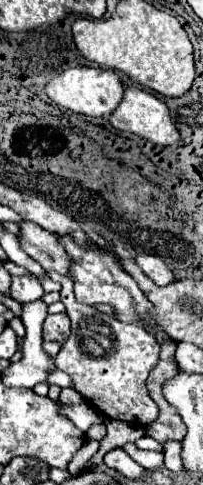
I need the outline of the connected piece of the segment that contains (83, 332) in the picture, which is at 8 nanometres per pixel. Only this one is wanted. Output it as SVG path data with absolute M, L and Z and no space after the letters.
M49 271L48 276L62 285L62 303L66 305L66 313L72 321L70 337L54 357L56 369L68 373L76 391L94 407L98 407L106 417L134 425L152 423L158 417L158 407L150 399L144 381L150 369L158 363L156 339L138 325L120 323L114 317L96 311L94 307L76 303L70 277L55 271Z

